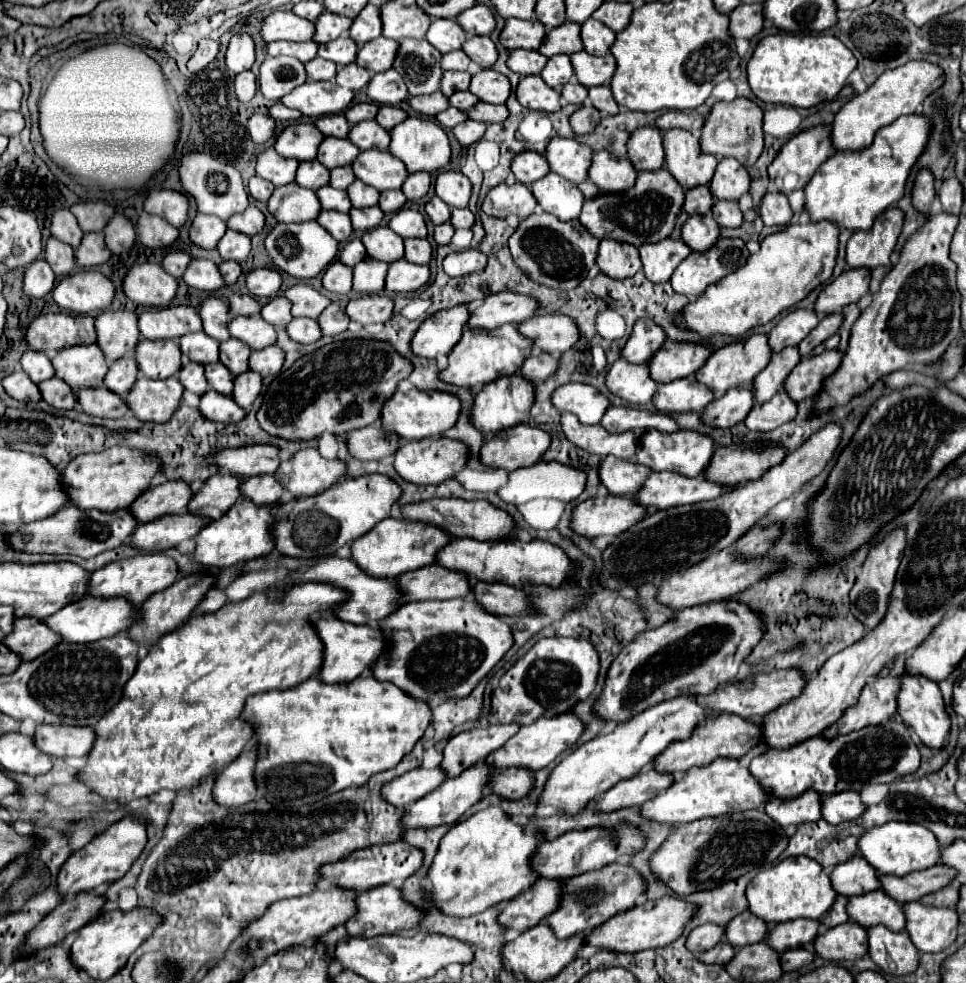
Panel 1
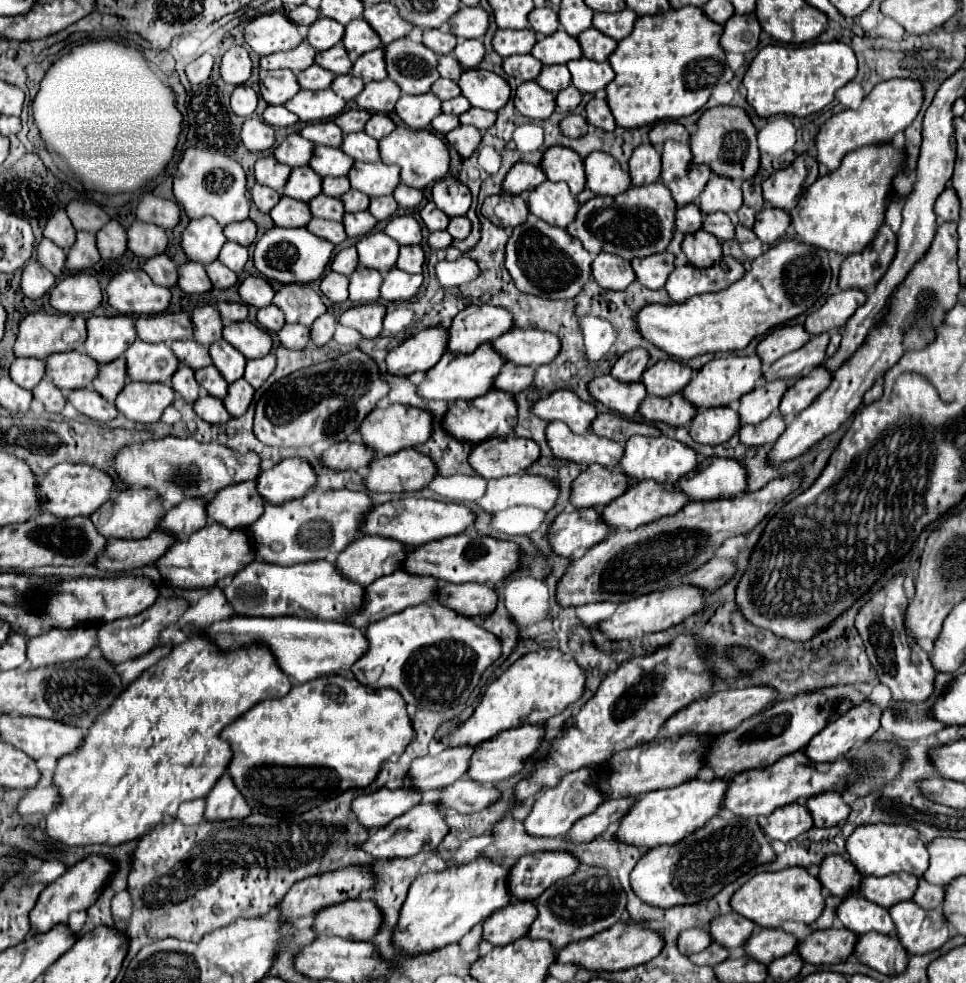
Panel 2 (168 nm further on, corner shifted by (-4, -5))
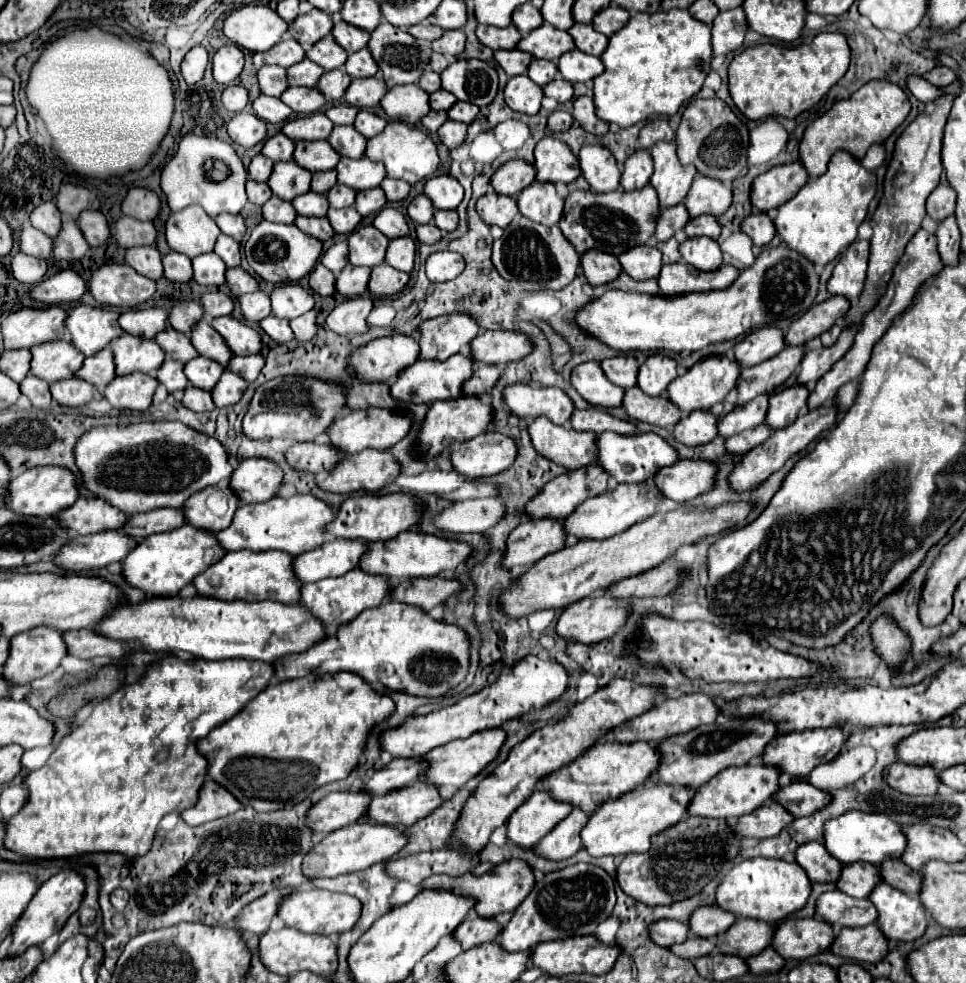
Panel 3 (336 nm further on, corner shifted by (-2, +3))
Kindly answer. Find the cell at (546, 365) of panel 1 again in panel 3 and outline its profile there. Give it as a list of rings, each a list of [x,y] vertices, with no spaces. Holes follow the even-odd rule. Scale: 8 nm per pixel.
[[[479,364],[473,372],[473,376],[465,382],[463,394],[473,394],[473,396],[483,396],[493,390],[493,386],[499,382],[501,370],[499,366],[489,366],[489,364]]]

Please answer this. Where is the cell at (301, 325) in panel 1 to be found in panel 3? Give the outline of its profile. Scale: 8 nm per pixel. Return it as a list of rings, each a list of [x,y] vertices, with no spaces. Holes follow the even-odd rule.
[[[273,314],[267,316],[267,318],[263,318],[263,322],[259,326],[263,328],[265,334],[269,334],[279,344],[293,340],[293,330],[291,330],[289,322],[287,320],[281,320],[281,318],[273,316]]]

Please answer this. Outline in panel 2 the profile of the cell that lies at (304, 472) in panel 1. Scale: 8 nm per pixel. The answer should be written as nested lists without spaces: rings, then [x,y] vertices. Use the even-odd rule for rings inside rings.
[[[287,458],[269,470],[261,470],[257,492],[269,504],[283,504],[301,498],[315,486],[313,468],[299,458]]]

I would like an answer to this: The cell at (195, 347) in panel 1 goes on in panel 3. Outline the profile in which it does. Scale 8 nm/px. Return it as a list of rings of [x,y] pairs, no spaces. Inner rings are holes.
[[[169,326],[169,330],[163,330],[161,334],[157,334],[155,340],[177,362],[185,364],[191,358],[199,356],[199,352],[195,350],[195,346],[191,344],[191,338],[185,336],[185,334],[181,334],[181,332],[177,332],[177,330],[173,330],[171,326]]]

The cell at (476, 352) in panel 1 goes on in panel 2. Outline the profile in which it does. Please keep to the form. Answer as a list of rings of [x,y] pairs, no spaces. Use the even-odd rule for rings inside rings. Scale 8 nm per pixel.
[[[481,344],[473,354],[453,354],[445,352],[443,358],[425,372],[423,382],[417,386],[417,394],[425,400],[471,400],[479,398],[479,394],[487,394],[491,390],[493,378],[499,374],[505,360],[491,348],[491,344]]]

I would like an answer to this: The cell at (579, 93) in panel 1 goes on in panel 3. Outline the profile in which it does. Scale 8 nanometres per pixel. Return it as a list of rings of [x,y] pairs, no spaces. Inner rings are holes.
[[[555,78],[553,82],[549,82],[543,88],[543,92],[545,92],[545,96],[555,98],[557,102],[569,102],[573,98],[573,84],[563,78]]]

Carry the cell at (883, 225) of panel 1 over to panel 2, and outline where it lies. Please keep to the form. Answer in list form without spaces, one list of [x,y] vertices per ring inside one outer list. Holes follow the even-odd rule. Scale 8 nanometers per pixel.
[[[883,224],[879,228],[879,234],[875,234],[869,246],[865,246],[857,254],[849,254],[843,260],[839,274],[839,288],[841,290],[873,288],[875,282],[879,282],[879,278],[887,272],[887,266],[895,256],[895,244],[897,244],[895,234],[887,224]]]

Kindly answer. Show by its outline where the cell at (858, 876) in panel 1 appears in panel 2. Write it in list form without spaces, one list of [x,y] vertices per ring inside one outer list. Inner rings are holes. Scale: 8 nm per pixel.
[[[833,854],[823,858],[823,862],[819,864],[817,878],[825,890],[829,890],[833,896],[839,896],[839,898],[845,898],[847,894],[857,892],[861,882],[861,876],[855,870],[855,866],[851,866],[849,860]]]

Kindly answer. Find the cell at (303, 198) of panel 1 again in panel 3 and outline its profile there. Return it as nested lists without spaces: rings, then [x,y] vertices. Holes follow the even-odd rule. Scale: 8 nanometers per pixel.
[[[271,196],[269,202],[263,204],[263,216],[269,222],[281,222],[281,224],[293,224],[297,218],[297,212],[293,210],[293,204],[287,200],[281,200],[277,196]]]

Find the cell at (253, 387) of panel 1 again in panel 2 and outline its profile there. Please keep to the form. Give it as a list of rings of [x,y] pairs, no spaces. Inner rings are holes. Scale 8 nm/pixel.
[[[239,378],[229,384],[227,396],[223,398],[223,406],[227,408],[227,412],[231,412],[231,416],[241,416],[245,414],[245,410],[253,400],[253,392],[255,392],[253,386],[243,378]]]

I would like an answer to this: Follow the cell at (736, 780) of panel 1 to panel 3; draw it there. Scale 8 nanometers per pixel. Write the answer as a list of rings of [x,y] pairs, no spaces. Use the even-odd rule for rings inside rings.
[[[645,782],[635,790],[623,794],[613,802],[605,802],[599,810],[595,810],[581,830],[583,846],[591,856],[621,856],[629,852],[643,852],[651,848],[651,838],[661,830],[681,822],[687,816],[689,802],[697,790],[691,786],[669,786],[661,782]]]

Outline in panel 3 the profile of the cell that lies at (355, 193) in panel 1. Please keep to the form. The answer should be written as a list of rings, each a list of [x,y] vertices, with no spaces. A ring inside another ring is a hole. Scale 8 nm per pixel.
[[[335,184],[335,186],[327,192],[327,198],[329,198],[331,208],[347,208],[347,206],[353,206],[353,204],[355,204],[357,190],[353,190],[353,188],[349,188],[349,186],[343,186],[343,184]]]

